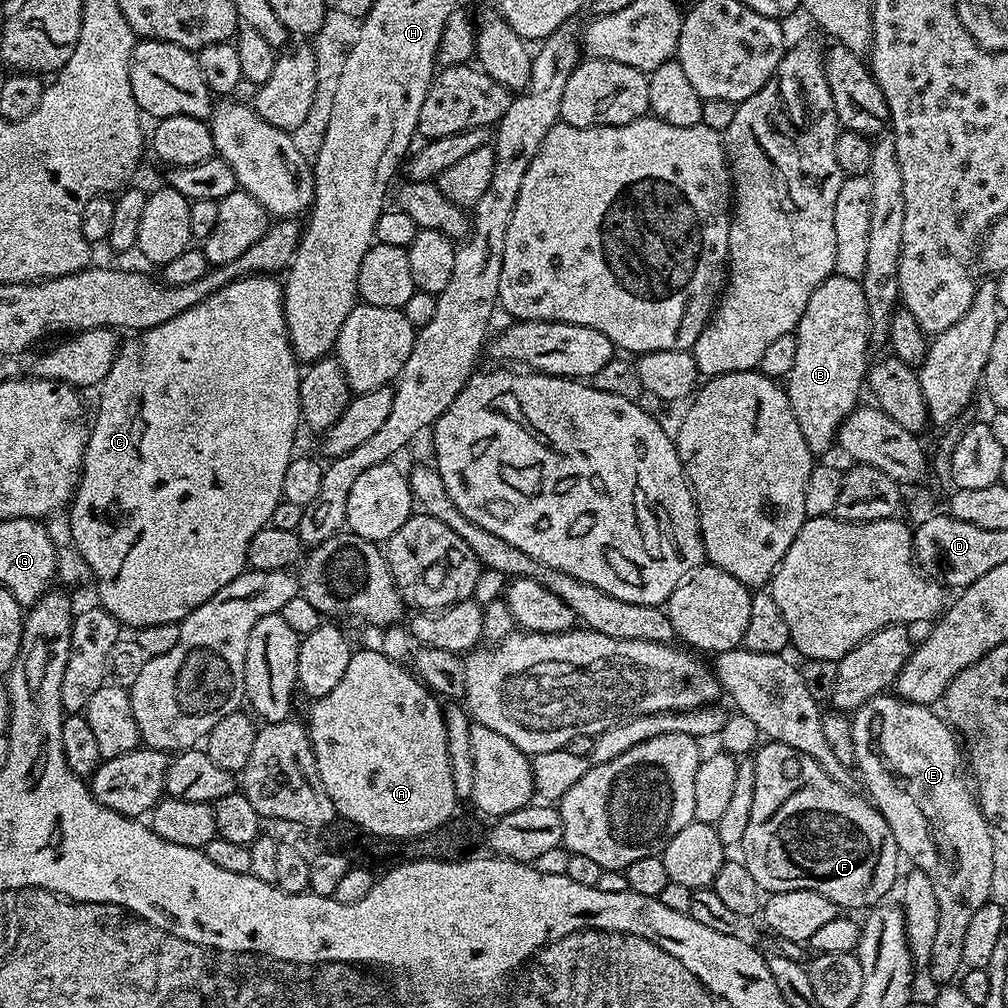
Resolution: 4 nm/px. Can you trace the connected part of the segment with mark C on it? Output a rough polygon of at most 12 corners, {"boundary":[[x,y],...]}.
{"boundary":[[241,276],[121,343],[74,542],[179,624],[284,499],[301,365]]}

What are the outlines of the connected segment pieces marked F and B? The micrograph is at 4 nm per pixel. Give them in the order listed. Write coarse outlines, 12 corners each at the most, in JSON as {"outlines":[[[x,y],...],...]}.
{"outlines":[[[764,742],[739,847],[768,894],[879,905],[902,853],[875,804]],[[827,276],[794,335],[788,401],[813,454],[837,443],[870,363],[863,283]]]}

